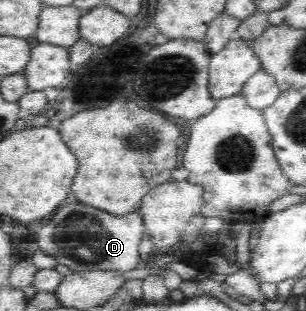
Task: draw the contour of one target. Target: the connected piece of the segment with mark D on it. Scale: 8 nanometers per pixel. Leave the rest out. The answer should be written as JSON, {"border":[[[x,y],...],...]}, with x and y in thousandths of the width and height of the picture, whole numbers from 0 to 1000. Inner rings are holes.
{"border":[[[232,650],[199,662],[173,701],[134,727],[121,752],[121,785],[144,814],[180,826],[186,842],[212,852],[239,878],[382,865],[428,871],[448,865],[461,817],[454,785],[467,778],[477,746],[471,701],[454,675],[428,675],[415,688],[363,688],[350,675],[310,669],[278,650]],[[219,707],[252,707],[219,740]]]}

